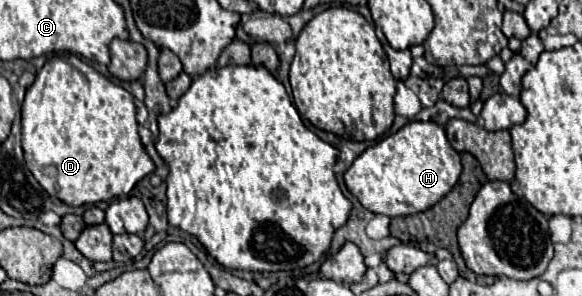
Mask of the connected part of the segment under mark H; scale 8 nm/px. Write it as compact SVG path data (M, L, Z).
M414 120L366 148L346 170L344 182L366 210L394 218L432 208L452 190L460 172L460 154L448 144L444 128L436 122Z

